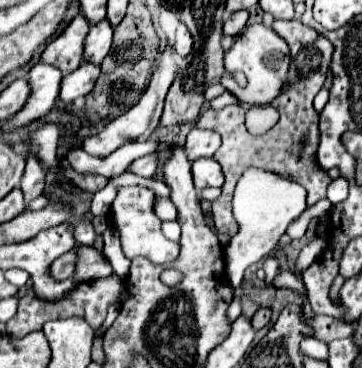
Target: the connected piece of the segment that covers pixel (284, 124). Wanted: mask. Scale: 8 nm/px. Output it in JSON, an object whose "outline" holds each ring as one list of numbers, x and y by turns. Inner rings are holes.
{"outline":[[274,20,272,30,276,30,278,36,282,36,292,54,290,62,290,72,288,72,288,82,290,90,282,94,282,98,276,98,272,106,278,110,280,120,272,130,268,130,264,136,252,136,248,128,244,126,244,106,240,104,230,104,224,106,222,110,206,110,196,126,198,128,210,128,216,130,222,136,222,146,216,150,216,162,222,166,222,172,226,176,222,194,212,202,212,216,214,216,214,226,218,234,236,234,238,226,234,222,232,213,232,202,234,186,236,180,242,176,244,170,248,168,262,168,270,172,278,172,286,178,296,178,302,180,302,186,308,190,308,202,310,206,316,204,318,200,326,198,326,188,330,184,330,178,322,168,316,168,316,146,318,146,318,114,312,108,314,96,320,92,326,80,326,72,330,68,332,60,332,44,314,28,302,24,300,20]]}

